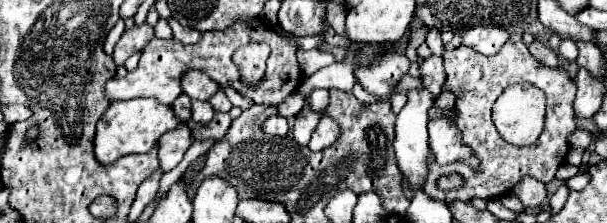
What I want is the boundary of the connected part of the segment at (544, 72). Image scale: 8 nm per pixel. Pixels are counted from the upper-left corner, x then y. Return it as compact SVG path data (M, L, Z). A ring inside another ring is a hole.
M514 33L506 41L506 45L500 49L500 53L486 57L472 47L456 47L452 51L444 53L444 67L446 67L446 83L442 89L450 89L456 93L456 109L458 109L458 119L456 125L462 131L464 143L474 151L474 155L482 161L480 173L474 173L468 165L464 163L452 163L452 165L436 165L434 155L430 155L430 175L426 179L424 191L444 203L450 203L454 199L458 201L470 201L472 197L482 197L482 199L494 199L498 195L504 195L510 191L524 175L530 175L542 183L548 183L554 179L556 169L566 161L570 143L568 137L578 129L576 117L574 117L574 95L576 87L574 81L570 79L568 71L564 67L550 69L542 63L538 63L526 45L522 43L522 35ZM514 83L532 83L534 87L542 89L546 93L548 101L548 135L542 135L536 143L528 147L516 147L506 143L494 123L492 123L492 105L498 99L498 95ZM458 173L462 177L462 187L452 189L452 191L442 191L436 183L444 175Z

